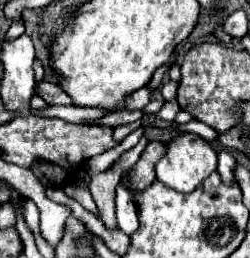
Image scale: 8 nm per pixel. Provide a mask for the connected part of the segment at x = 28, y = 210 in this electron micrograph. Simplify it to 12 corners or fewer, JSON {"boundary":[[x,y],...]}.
{"boundary":[[32,200],[24,202],[24,218],[36,242],[44,242],[38,232],[38,208]]}

